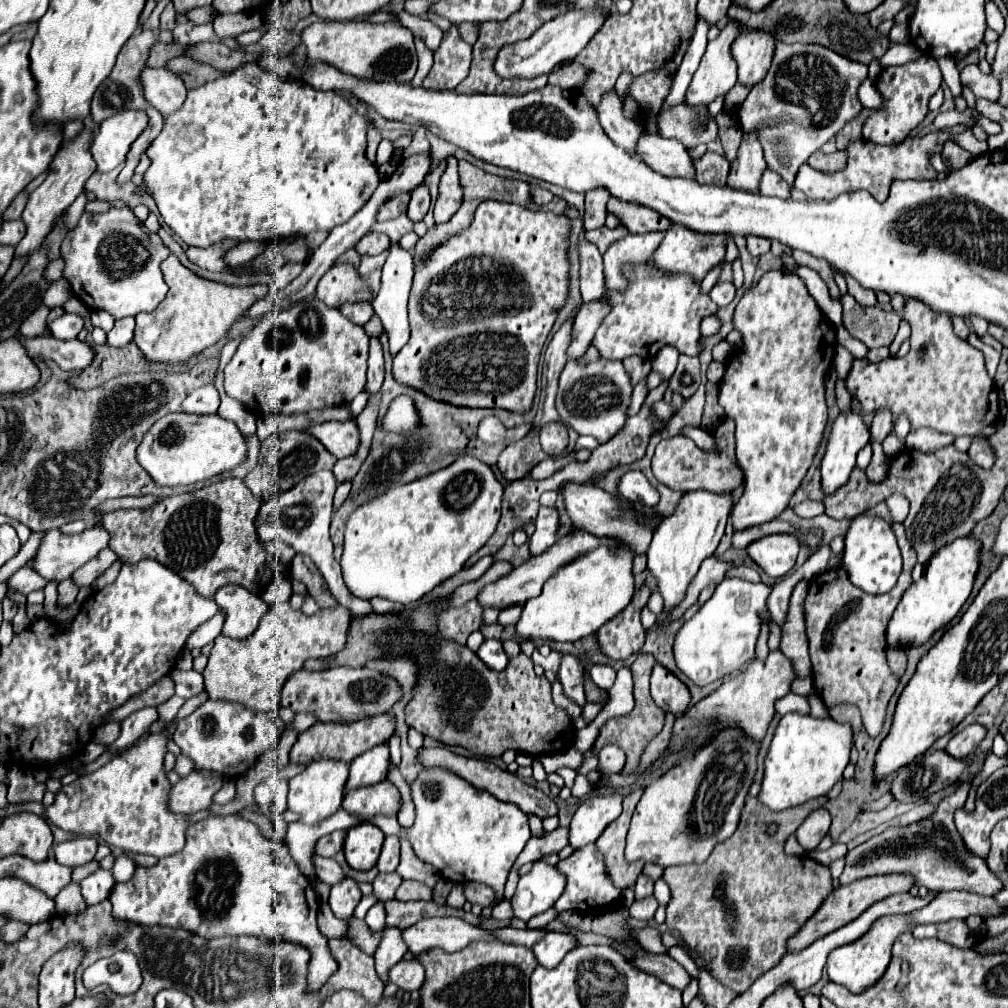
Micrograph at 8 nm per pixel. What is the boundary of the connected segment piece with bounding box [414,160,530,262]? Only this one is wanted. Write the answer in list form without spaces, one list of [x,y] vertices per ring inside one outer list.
[[[466,160],[458,162],[458,176],[460,176],[460,184],[462,184],[462,190],[464,190],[464,202],[458,208],[458,212],[452,216],[452,220],[448,220],[446,224],[434,224],[428,230],[428,234],[418,240],[418,244],[414,248],[416,262],[420,260],[420,256],[424,252],[428,252],[430,248],[436,248],[442,240],[446,240],[446,238],[450,238],[450,236],[466,230],[470,226],[470,220],[474,218],[474,212],[476,212],[476,208],[478,208],[480,202],[484,202],[484,200],[500,200],[500,202],[512,202],[512,204],[522,204],[522,206],[530,204],[530,186],[526,182],[522,182],[522,180],[506,180],[506,178],[498,178],[498,176],[486,174],[486,172],[482,172],[480,168],[472,166]]]

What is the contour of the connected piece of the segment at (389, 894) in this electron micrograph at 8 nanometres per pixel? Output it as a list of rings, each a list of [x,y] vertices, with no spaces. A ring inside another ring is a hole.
[[[392,872],[392,874],[378,874],[372,884],[374,884],[374,894],[382,902],[386,902],[386,900],[392,900],[394,898],[398,886],[402,884],[402,878],[396,872]]]

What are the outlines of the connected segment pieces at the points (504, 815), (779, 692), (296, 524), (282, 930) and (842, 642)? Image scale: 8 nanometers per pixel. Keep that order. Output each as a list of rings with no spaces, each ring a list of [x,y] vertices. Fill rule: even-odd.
[[[422,768],[418,778],[410,784],[412,802],[416,808],[416,820],[410,830],[404,830],[416,856],[432,864],[446,880],[454,884],[482,882],[488,884],[498,904],[504,898],[504,884],[512,864],[530,840],[528,818],[514,808],[514,804],[502,804],[488,792],[482,792],[468,784],[464,778],[444,768]],[[426,784],[438,784],[438,800],[426,796]]]
[[[770,652],[766,660],[754,658],[744,672],[740,672],[732,680],[726,680],[716,692],[712,692],[710,696],[694,704],[686,714],[676,718],[674,736],[668,748],[678,752],[682,746],[688,746],[690,742],[700,742],[702,746],[712,738],[714,732],[726,726],[740,726],[750,738],[760,742],[766,736],[766,730],[776,714],[774,702],[790,692],[790,684],[794,678],[794,666],[782,652]]]
[[[330,470],[308,476],[306,480],[302,480],[302,484],[296,484],[294,490],[280,492],[278,496],[272,496],[266,504],[262,504],[256,518],[256,526],[258,526],[258,536],[262,542],[284,542],[292,546],[298,554],[310,556],[312,562],[322,572],[336,602],[350,612],[352,620],[358,620],[372,614],[374,608],[370,606],[370,602],[352,598],[350,592],[346,592],[342,584],[340,564],[332,556],[332,540],[328,536],[328,528],[330,528],[330,518],[332,518],[332,498],[334,498],[336,486],[338,482]]]
[[[210,816],[186,830],[186,846],[182,852],[158,860],[152,868],[136,868],[134,876],[124,884],[114,884],[108,900],[114,906],[114,916],[120,920],[138,920],[148,926],[184,928],[200,938],[222,936],[258,936],[270,940],[296,942],[314,950],[314,970],[308,974],[308,988],[320,988],[330,974],[336,972],[336,962],[326,948],[326,938],[316,926],[318,898],[310,880],[292,860],[284,842],[266,838],[260,828],[238,816]],[[212,864],[218,864],[216,876],[210,876]],[[224,870],[220,884],[218,874]]]
[[[894,522],[892,528],[900,542],[904,568],[896,586],[890,592],[878,596],[858,592],[858,588],[850,584],[844,568],[838,568],[810,580],[806,596],[806,636],[810,648],[814,688],[824,698],[826,706],[842,702],[858,706],[870,738],[876,738],[882,732],[888,702],[900,682],[886,662],[886,626],[902,594],[912,584],[910,572],[916,564],[916,552],[910,540],[906,538],[904,526]]]

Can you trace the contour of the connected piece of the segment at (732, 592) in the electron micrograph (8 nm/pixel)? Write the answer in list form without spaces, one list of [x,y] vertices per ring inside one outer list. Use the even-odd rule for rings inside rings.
[[[740,578],[722,580],[712,598],[682,624],[674,638],[674,658],[680,672],[696,686],[706,686],[740,672],[738,668],[754,658],[754,646],[760,632],[756,626],[760,626],[760,612],[766,610],[768,594],[770,586],[766,584],[750,584]]]

